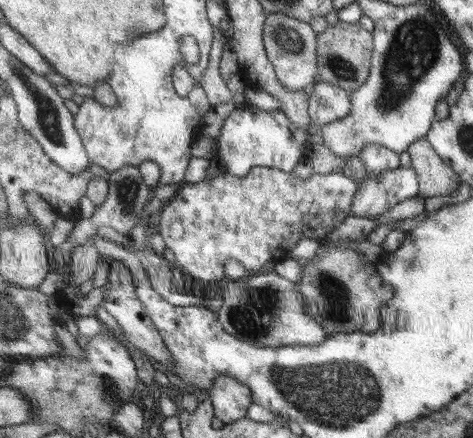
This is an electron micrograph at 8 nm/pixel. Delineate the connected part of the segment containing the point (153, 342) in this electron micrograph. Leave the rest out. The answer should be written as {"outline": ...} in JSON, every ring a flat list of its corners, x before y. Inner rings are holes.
{"outline":[[109,259,108,264,110,265,110,273,106,284,104,284,106,285,106,290,104,290,101,307,105,308,118,321,118,324,122,327,122,331,124,331,124,335,130,341,130,344,132,344,132,348,142,350,146,356,158,362,166,373,172,373,175,370,173,354,169,352,169,349,161,338,161,334,154,327,153,320,147,314,145,305,138,299,130,269,122,261,117,261,116,259]]}

